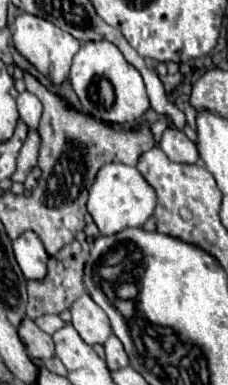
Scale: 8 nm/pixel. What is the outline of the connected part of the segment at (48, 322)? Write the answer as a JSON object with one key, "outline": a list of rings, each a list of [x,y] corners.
{"outline":[[[42,315],[40,319],[36,319],[36,325],[42,329],[42,331],[46,331],[46,333],[54,333],[54,331],[58,331],[62,325],[64,325],[64,321],[58,317],[58,315]]]}

